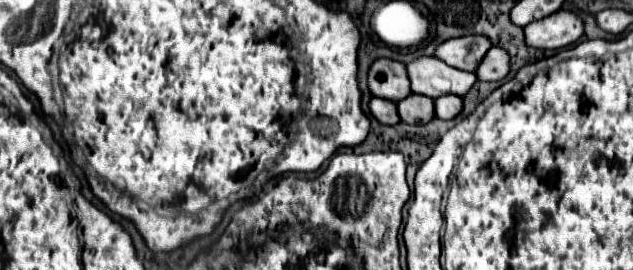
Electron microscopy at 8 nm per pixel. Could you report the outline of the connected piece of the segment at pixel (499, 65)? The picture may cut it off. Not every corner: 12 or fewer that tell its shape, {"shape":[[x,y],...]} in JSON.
{"shape":[[493,46],[477,68],[477,78],[503,80],[509,74],[509,52]]}

